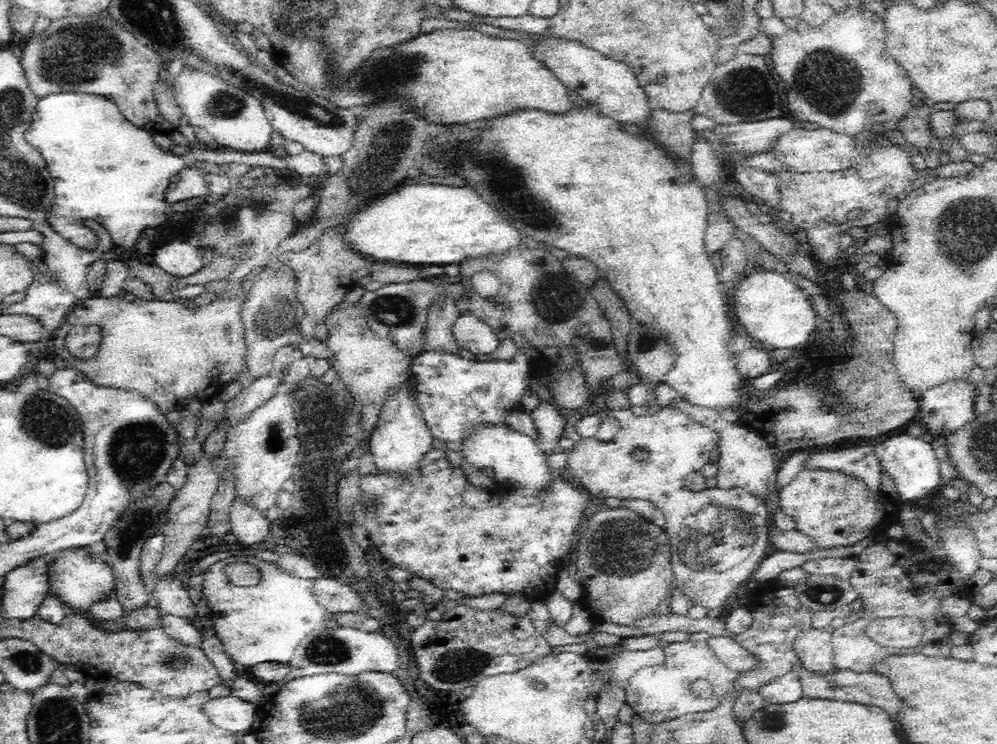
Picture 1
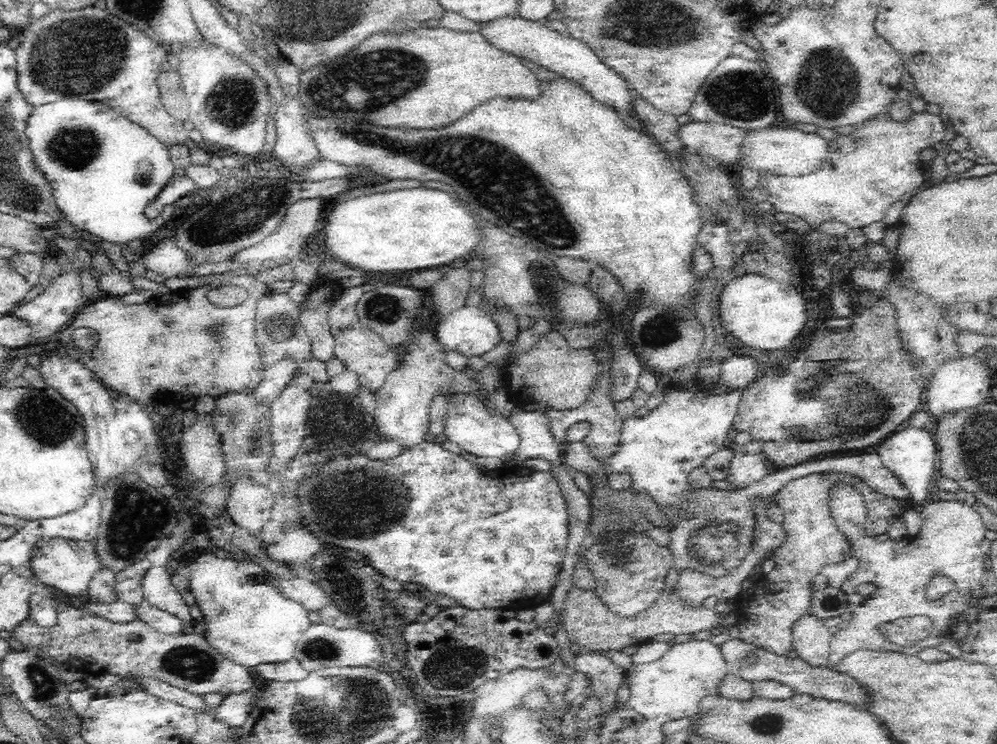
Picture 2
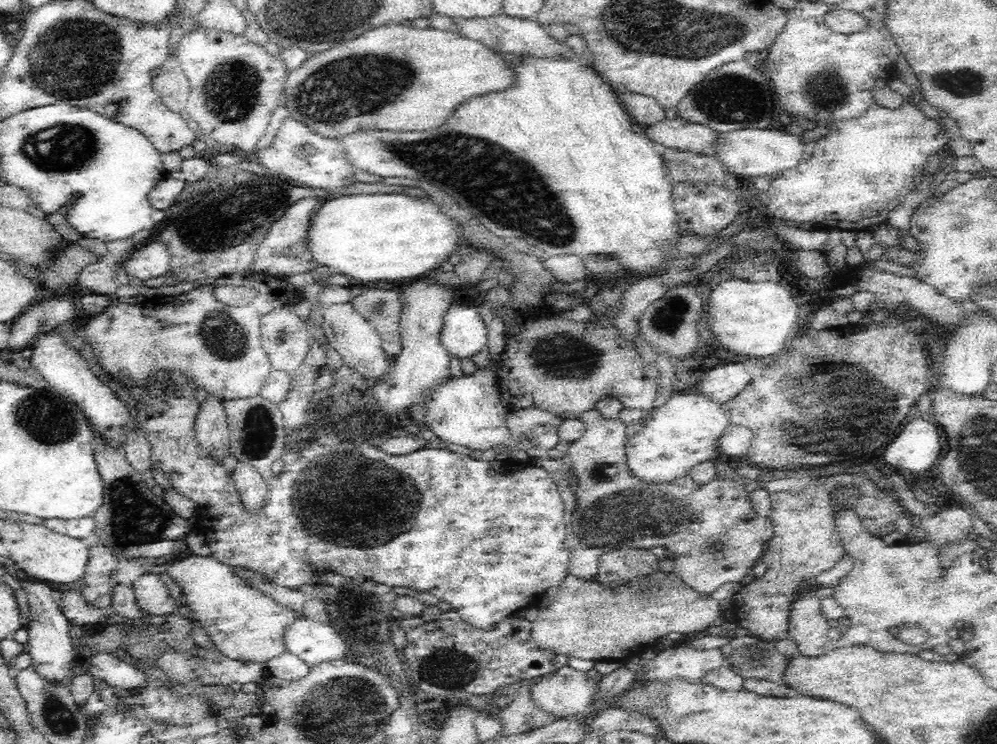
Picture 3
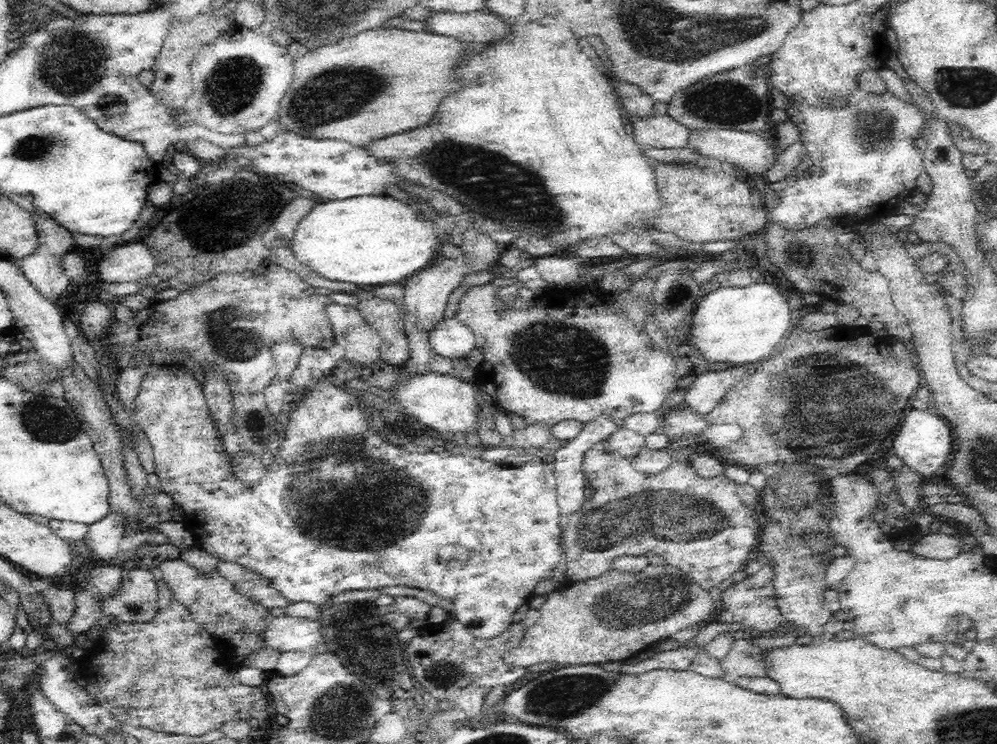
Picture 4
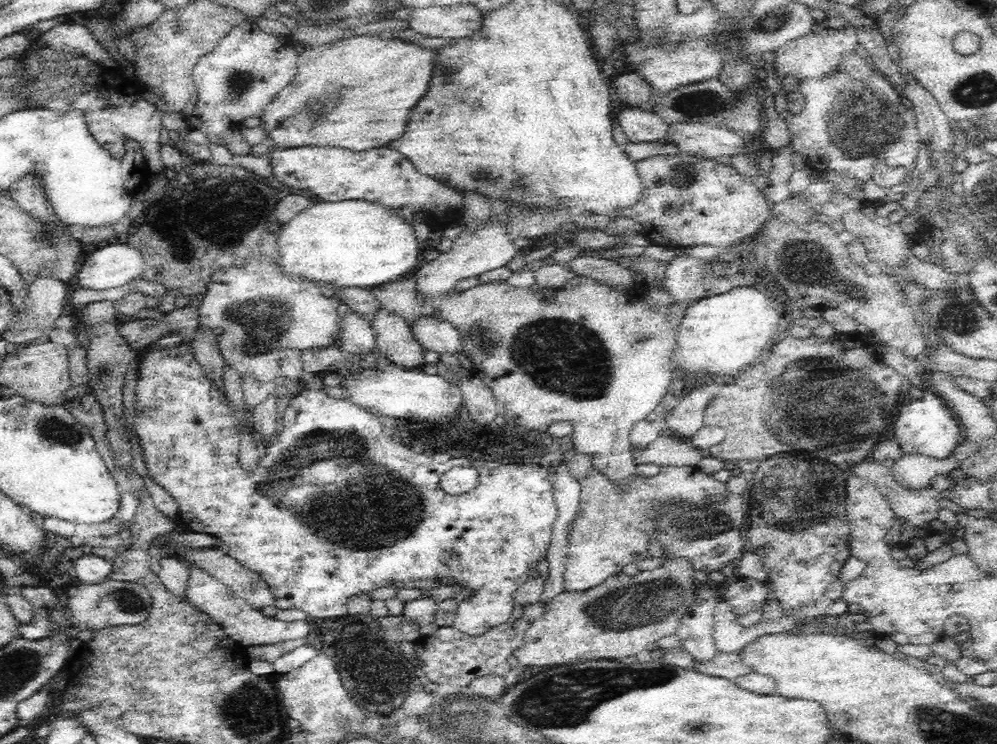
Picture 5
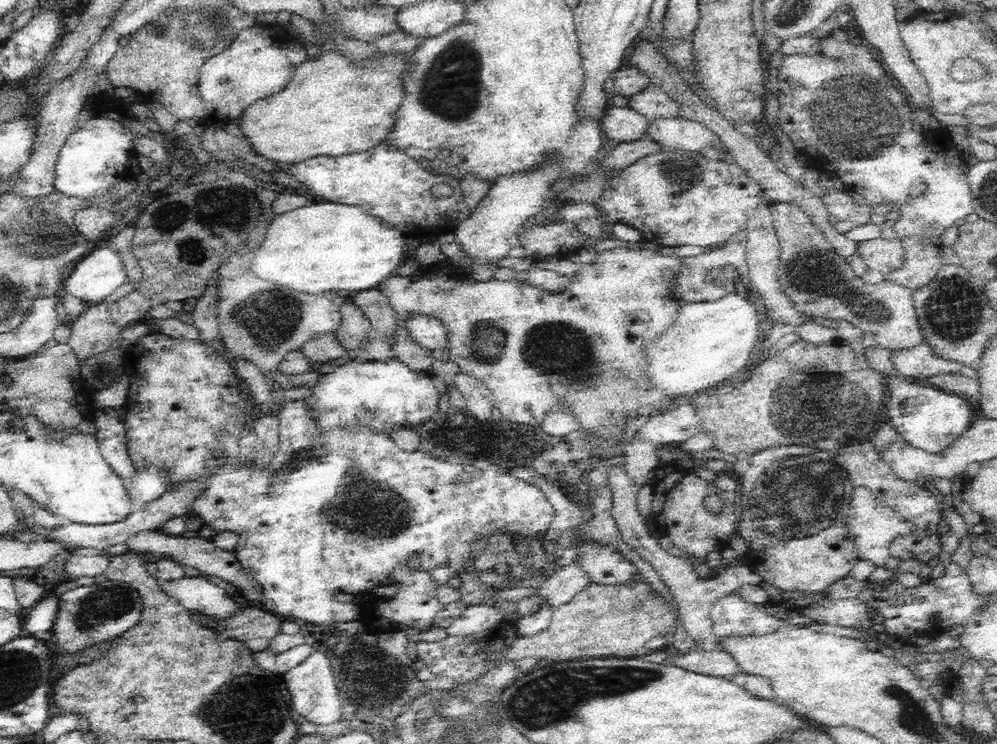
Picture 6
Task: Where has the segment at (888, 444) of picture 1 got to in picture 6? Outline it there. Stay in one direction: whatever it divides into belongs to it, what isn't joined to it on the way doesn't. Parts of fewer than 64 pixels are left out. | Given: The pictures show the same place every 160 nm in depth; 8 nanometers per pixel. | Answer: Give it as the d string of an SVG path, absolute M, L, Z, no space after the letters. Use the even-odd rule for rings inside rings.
M894 377L886 378L887 421L908 443L926 452L939 453L951 445L979 416L974 399L934 387L920 386Z

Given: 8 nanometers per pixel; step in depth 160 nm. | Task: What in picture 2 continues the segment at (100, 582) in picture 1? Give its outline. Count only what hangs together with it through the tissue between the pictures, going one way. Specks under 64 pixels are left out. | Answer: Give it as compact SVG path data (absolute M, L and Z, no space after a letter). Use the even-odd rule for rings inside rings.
M38 537L29 557L36 582L45 584L71 596L80 596L88 590L88 582L101 568L94 542L76 541L64 537Z

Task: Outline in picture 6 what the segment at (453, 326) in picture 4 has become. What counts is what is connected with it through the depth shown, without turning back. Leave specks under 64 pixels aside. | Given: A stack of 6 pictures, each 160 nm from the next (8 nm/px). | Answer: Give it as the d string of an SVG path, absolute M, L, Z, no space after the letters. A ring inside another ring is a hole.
M412 315L403 322L409 335L421 348L428 351L446 349L447 332L444 325L433 316Z

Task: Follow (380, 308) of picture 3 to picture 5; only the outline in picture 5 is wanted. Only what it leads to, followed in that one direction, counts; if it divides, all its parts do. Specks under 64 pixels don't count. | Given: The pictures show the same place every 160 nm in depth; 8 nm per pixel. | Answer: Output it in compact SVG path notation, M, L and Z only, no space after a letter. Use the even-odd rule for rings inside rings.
M383 308L374 314L372 326L382 354L399 367L421 369L425 349L415 339L409 321Z

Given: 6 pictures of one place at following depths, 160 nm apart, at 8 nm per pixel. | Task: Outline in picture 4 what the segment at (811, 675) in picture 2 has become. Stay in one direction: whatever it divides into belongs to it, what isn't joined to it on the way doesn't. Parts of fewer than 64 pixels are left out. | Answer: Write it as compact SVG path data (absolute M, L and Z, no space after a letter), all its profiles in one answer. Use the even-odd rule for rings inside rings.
M747 638L734 642L732 650L719 660L724 677L730 680L746 677L767 677L763 667L763 654L766 649L751 644Z

